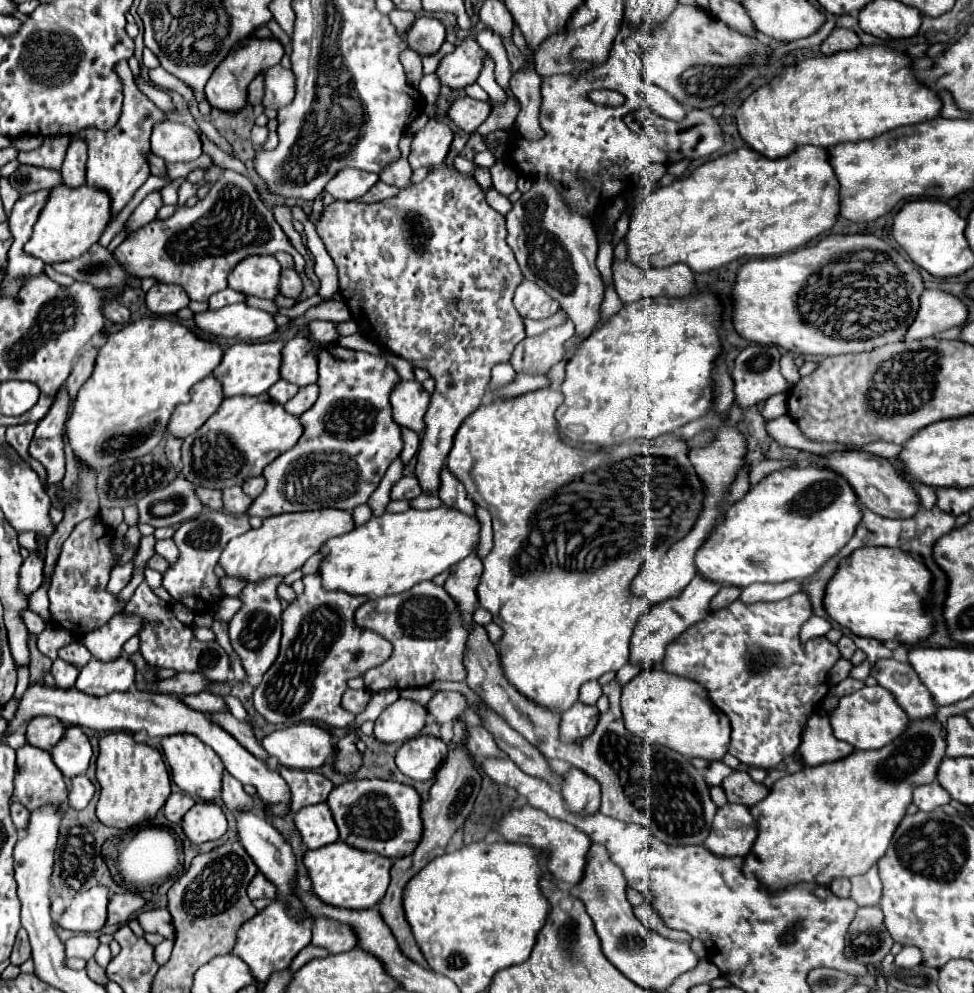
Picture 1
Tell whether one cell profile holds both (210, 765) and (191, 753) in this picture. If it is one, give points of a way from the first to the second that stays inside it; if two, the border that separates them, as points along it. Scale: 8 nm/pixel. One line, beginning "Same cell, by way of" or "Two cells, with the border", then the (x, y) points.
Same cell, by way of (200, 762)

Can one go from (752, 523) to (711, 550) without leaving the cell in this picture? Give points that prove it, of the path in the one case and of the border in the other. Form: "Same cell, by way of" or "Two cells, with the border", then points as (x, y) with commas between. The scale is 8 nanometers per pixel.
Same cell, by way of (725, 540)

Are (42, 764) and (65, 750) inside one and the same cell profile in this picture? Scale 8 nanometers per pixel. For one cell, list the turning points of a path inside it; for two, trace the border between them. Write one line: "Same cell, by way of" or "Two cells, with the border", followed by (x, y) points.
Two cells, with the border (50, 752), (52, 754), (54, 765), (58, 767), (60, 773), (62, 773), (62, 775), (64, 776), (65, 782), (69, 784)

